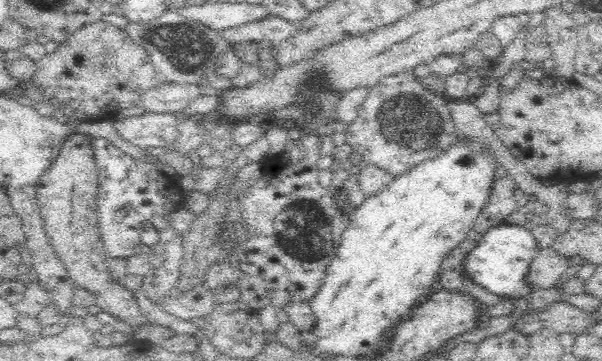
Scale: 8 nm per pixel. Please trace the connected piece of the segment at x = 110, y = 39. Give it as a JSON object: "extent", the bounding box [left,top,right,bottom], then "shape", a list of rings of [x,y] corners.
{"extent":[36,20,164,119],"shape":[[[102,20],[72,33],[66,43],[45,56],[37,67],[36,86],[70,119],[88,119],[99,111],[108,113],[132,107],[146,91],[164,82],[148,53],[131,40],[124,27],[114,27]]]}

